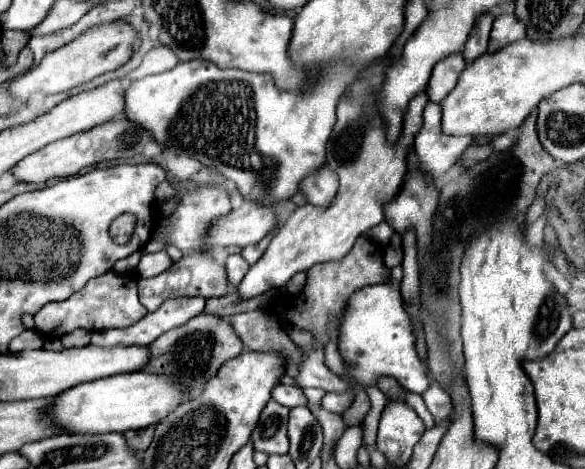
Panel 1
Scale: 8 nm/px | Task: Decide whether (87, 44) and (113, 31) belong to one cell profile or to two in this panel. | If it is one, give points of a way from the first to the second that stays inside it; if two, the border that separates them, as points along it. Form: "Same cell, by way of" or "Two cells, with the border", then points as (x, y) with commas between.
Same cell, by way of (101, 38)

